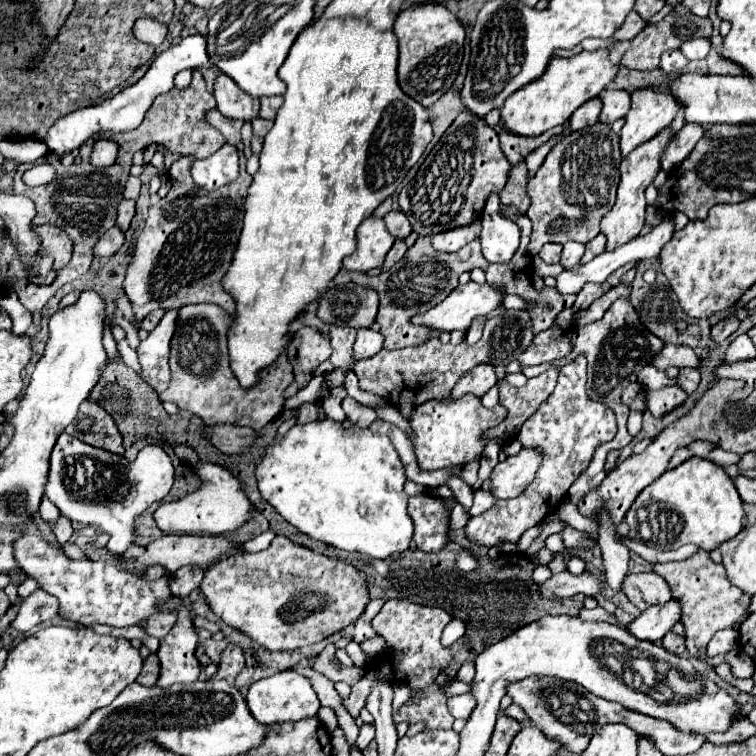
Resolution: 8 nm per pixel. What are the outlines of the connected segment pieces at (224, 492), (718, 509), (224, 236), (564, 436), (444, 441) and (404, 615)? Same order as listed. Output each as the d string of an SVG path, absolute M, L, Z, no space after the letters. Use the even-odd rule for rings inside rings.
M200 462L196 474L202 480L202 486L174 502L162 502L154 512L154 520L158 528L166 534L226 534L234 532L240 524L248 520L250 514L250 500L240 488L240 482L222 466Z
M692 456L680 466L666 470L658 480L654 480L650 486L638 494L638 500L630 506L630 512L626 512L626 524L630 526L630 538L648 542L652 538L662 542L662 550L676 550L684 544L696 544L702 550L710 552L718 544L734 538L742 530L742 518L744 518L744 502L738 496L738 490L734 488L732 478L724 472L722 466ZM662 504L672 504L672 508L662 508ZM676 510L676 514L672 514ZM668 524L668 530L664 534L664 526Z
M194 156L176 160L170 170L170 192L150 208L144 230L136 240L136 252L126 272L124 292L132 302L136 320L142 320L156 308L180 308L184 304L210 302L236 314L234 298L222 288L222 276L228 272L238 234L242 232L242 208L252 176L246 172L246 156L240 156L240 176L232 184L206 192L192 182L190 164Z
M578 356L578 358L572 360L572 364L566 364L560 370L560 378L558 378L558 384L556 384L552 396L548 396L548 400L544 400L538 406L538 412L534 412L534 416L530 416L530 420L526 420L526 424L522 424L522 428L518 432L518 440L522 442L522 446L538 446L544 452L544 460L542 460L542 464L540 464L540 468L536 472L534 482L520 496L516 496L514 500L498 500L484 514L472 516L468 520L468 526L466 526L466 536L474 538L476 542L480 542L484 546L498 546L504 540L518 542L518 538L522 536L524 530L532 528L544 516L548 516L548 514L558 510L558 504L562 504L564 498L568 496L570 484L588 466L588 462L590 462L590 458L594 454L594 448L598 444L608 442L608 440L614 438L614 434L616 434L616 416L614 416L614 412L606 404L590 400L586 396L584 384L586 384L586 356Z
M462 396L458 400L428 400L420 404L410 418L410 426L416 434L412 440L420 468L438 470L452 468L458 464L468 464L484 452L482 434L496 428L506 416L504 408L484 408L478 396Z
M388 600L372 620L372 626L376 628L376 632L380 636L384 636L388 650L386 650L384 656L374 660L366 668L364 678L358 684L352 686L352 694L344 700L346 710L356 718L360 714L360 710L366 706L366 696L370 694L372 682L376 678L386 678L386 680L394 678L394 680L404 680L412 688L412 694L416 690L424 692L424 696L418 704L414 704L412 698L410 698L400 708L400 712L394 712L396 724L406 720L410 724L412 722L424 722L426 728L450 730L452 724L454 724L454 716L446 710L446 696L444 696L444 692L440 692L440 688L456 678L456 672L462 666L462 662L474 660L474 654L464 646L462 640L454 642L448 648L442 646L440 634L450 620L452 620L452 616L440 606L422 606L422 604L414 604L414 602L408 602L408 600ZM396 650L402 650L400 662L388 662L388 652L396 652Z

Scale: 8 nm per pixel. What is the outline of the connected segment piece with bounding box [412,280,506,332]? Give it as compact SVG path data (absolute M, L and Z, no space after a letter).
M468 282L464 286L454 288L448 298L430 308L426 314L414 316L414 324L424 324L442 332L466 330L476 316L494 314L504 300L504 288L496 288L490 284Z

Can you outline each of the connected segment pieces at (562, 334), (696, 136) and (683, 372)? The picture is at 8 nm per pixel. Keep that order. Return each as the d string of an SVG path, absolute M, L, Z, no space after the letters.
M550 326L544 332L538 332L530 344L530 348L518 358L522 366L552 362L554 358L562 358L570 352L570 330L558 330Z
M686 124L662 154L662 170L672 172L674 168L678 168L678 164L682 164L682 160L694 150L694 144L698 144L702 136L704 136L702 124Z
M680 368L676 382L686 390L686 394L692 394L700 382L700 372L696 368Z

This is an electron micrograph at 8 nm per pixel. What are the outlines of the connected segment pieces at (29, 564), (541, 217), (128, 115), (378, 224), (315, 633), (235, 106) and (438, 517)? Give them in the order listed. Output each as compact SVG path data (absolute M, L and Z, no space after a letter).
M22 534L18 540L14 540L14 558L16 558L18 566L26 574L34 576L42 584L42 590L54 594L60 600L60 616L66 618L66 620L80 622L80 624L86 624L86 626L92 626L92 624L108 624L108 626L144 624L148 634L150 636L158 636L158 638L164 636L164 632L168 634L172 630L174 622L176 622L176 614L174 612L158 612L154 608L154 604L158 600L166 600L166 598L172 596L172 592L168 588L168 578L150 582L146 578L136 578L130 572L126 572L122 568L116 568L116 566L110 566L110 564L106 564L102 560L98 560L98 562L94 562L94 560L70 560L68 556L64 556L64 552L54 550L38 534Z
M594 124L578 132L572 132L564 136L546 156L544 164L536 172L536 176L528 182L528 196L530 196L530 208L528 208L528 218L532 220L532 238L528 244L528 250L532 256L540 252L540 248L548 242L558 242L566 244L568 240L574 242L590 242L598 232L600 232L600 220L602 216L614 206L616 200L616 188L620 182L620 136L612 130L608 124Z
M192 34L192 36L186 36L182 38L182 42L178 46L172 46L168 50L164 50L162 54L156 56L156 60L150 64L150 70L144 74L142 80L138 80L134 86L118 92L116 96L100 102L100 104L94 104L94 106L86 106L82 110L74 110L66 116L62 116L46 134L44 142L46 146L50 148L50 152L62 156L66 152L74 152L78 150L88 138L100 134L100 132L128 132L128 130L134 130L142 124L144 120L144 114L146 110L150 108L150 104L154 102L154 98L158 94L164 94L168 92L170 82L174 80L174 74L184 70L184 68L200 68L204 64L208 64L210 58L208 58L208 52L206 52L206 38L202 34Z
M368 218L358 228L358 248L354 254L346 256L344 268L352 272L370 272L380 268L388 250L394 244L394 236L386 230L382 218Z
M276 536L262 552L238 552L216 564L210 564L200 584L200 592L218 618L270 650L296 650L340 632L356 622L368 602L368 586L360 570L344 560L328 558L306 546L300 546L286 536Z
M220 74L216 78L214 96L216 96L216 104L218 104L216 108L224 116L228 116L228 118L240 118L244 122L252 122L254 118L258 118L260 100L252 98L242 88L238 88L238 84L230 76Z
M416 494L408 500L408 514L416 526L412 540L418 550L438 554L450 542L450 510L442 498Z

